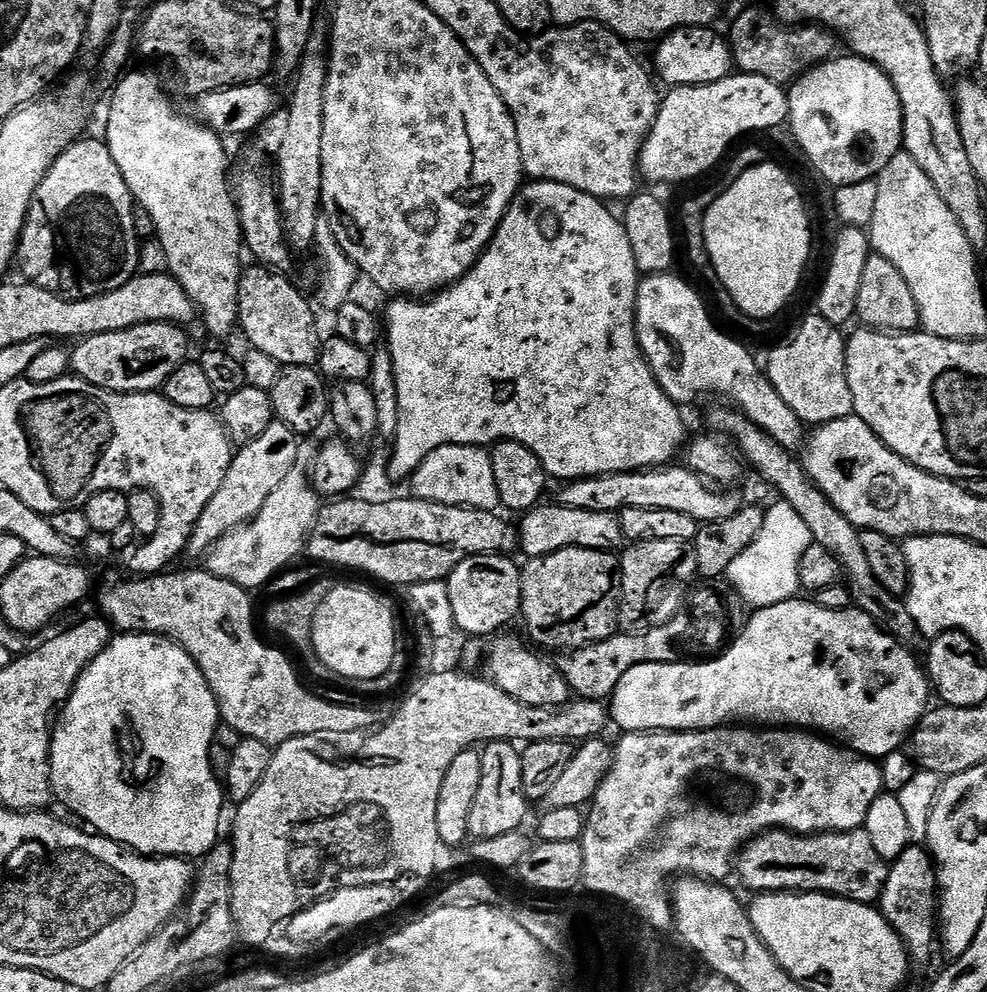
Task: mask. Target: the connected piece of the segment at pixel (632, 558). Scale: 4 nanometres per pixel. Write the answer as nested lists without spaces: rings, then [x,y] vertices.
[[[637,540],[623,549],[618,560],[618,624],[625,633],[636,632],[636,616],[642,612],[646,590],[660,582],[683,582],[697,579],[696,550],[689,542]]]

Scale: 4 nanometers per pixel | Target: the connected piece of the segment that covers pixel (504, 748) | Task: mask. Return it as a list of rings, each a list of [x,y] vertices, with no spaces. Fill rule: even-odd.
[[[493,740],[483,745],[482,778],[478,782],[478,795],[474,798],[474,807],[470,810],[469,837],[473,841],[486,838],[499,838],[502,834],[519,832],[525,826],[530,801],[522,790],[521,749],[507,740]]]

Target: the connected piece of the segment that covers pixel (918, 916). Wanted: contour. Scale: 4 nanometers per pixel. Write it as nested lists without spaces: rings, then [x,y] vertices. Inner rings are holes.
[[[910,846],[906,850],[902,850],[902,854],[896,860],[891,861],[889,870],[888,870],[888,877],[886,878],[886,882],[884,883],[884,889],[882,890],[882,894],[880,895],[880,899],[878,901],[878,907],[880,913],[882,913],[885,919],[888,920],[888,924],[894,929],[897,935],[900,936],[901,940],[904,941],[906,945],[906,952],[909,957],[913,961],[916,960],[924,960],[928,956],[928,951],[931,950],[932,944],[934,948],[934,941],[937,939],[938,936],[938,885],[936,883],[936,866],[932,863],[932,854],[928,851],[927,847],[924,846]]]

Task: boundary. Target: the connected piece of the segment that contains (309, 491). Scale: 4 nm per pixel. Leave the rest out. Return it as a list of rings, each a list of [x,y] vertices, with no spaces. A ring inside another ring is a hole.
[[[296,463],[290,474],[286,474],[286,478],[282,478],[281,484],[274,489],[274,494],[266,498],[256,516],[247,524],[227,532],[208,549],[206,571],[249,590],[262,587],[305,549],[321,507],[322,500],[312,486],[309,469],[303,468],[303,463]]]

